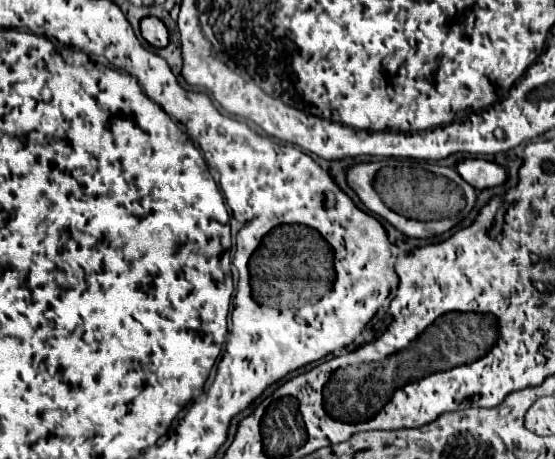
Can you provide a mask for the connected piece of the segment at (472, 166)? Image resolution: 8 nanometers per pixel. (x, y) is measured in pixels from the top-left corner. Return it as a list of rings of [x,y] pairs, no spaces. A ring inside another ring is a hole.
[[[483,158],[459,162],[457,164],[457,172],[475,190],[495,188],[495,186],[505,184],[505,180],[507,180],[507,174],[505,174],[505,168],[503,166],[499,166],[495,162],[489,162],[489,160],[483,160]]]

